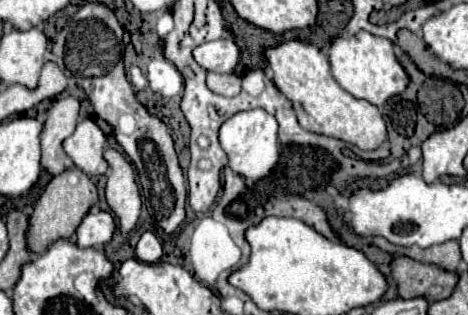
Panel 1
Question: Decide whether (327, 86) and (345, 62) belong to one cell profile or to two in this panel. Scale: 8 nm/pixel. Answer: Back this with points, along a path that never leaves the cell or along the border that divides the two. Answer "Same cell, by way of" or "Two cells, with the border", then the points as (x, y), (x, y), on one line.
Two cells, with the border (327, 53), (330, 61), (331, 75), (333, 75), (335, 81), (345, 91), (351, 93), (353, 97), (369, 101), (369, 103), (381, 109)

